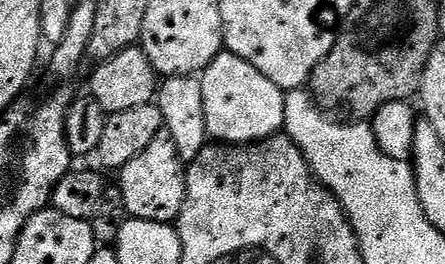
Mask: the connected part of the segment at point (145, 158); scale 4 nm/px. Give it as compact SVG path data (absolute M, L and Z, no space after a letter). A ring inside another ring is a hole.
M166 128L161 129L159 136L155 136L155 140L151 140L151 144L147 144L147 148L143 148L143 152L139 152L139 156L135 156L135 160L131 160L131 164L119 172L119 189L129 218L176 223L185 203L186 169L186 163L181 161L171 132Z

